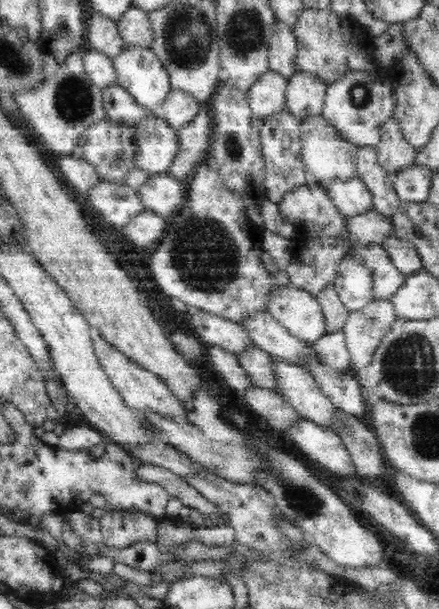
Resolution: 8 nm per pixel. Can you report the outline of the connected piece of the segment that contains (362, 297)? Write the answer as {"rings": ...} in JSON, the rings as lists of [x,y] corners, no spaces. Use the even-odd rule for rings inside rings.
{"rings":[[[360,249],[348,253],[340,261],[332,286],[341,304],[349,312],[358,311],[373,300],[373,279]]]}

